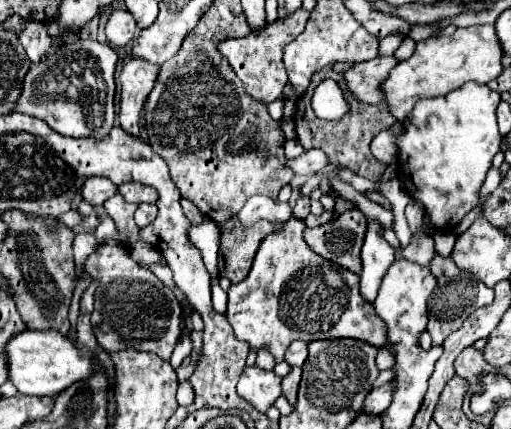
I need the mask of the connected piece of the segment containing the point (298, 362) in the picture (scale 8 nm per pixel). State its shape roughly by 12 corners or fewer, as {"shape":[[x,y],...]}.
{"shape":[[291,342],[285,360],[289,366],[303,366],[309,354],[309,344]]}

